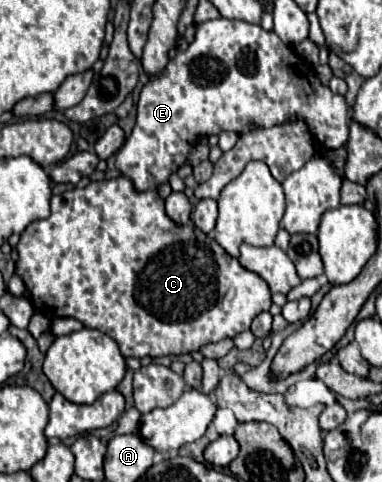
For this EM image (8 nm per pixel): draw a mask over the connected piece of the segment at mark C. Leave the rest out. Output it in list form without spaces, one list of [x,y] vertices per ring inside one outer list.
[[[114,178],[114,180],[100,180],[100,182],[90,182],[86,188],[72,188],[66,190],[58,196],[52,196],[50,200],[50,216],[38,222],[32,222],[22,234],[20,234],[20,242],[16,246],[18,250],[18,262],[16,262],[16,274],[24,280],[26,290],[30,294],[32,304],[40,310],[40,314],[44,314],[46,318],[58,318],[58,316],[70,316],[80,320],[84,326],[88,328],[96,328],[104,334],[108,334],[110,338],[114,338],[120,346],[122,356],[136,356],[136,358],[144,358],[144,356],[178,356],[178,354],[186,354],[192,350],[198,350],[200,346],[208,344],[208,342],[218,342],[222,338],[234,338],[240,332],[248,330],[252,320],[260,314],[260,312],[268,312],[272,306],[272,292],[268,288],[268,284],[258,278],[258,274],[246,270],[240,266],[240,262],[226,254],[226,250],[222,250],[222,246],[200,234],[196,230],[196,226],[188,224],[188,226],[178,226],[174,224],[166,212],[164,212],[164,202],[158,198],[156,190],[148,190],[146,194],[138,194],[138,190],[134,190],[132,182],[128,178]]]

